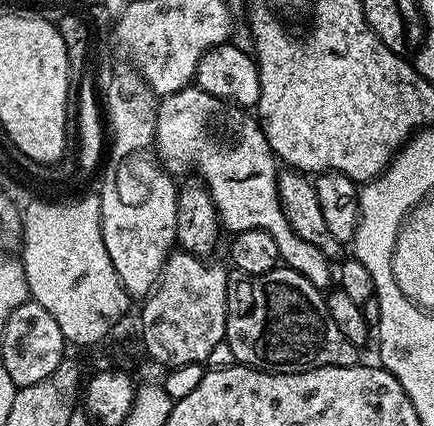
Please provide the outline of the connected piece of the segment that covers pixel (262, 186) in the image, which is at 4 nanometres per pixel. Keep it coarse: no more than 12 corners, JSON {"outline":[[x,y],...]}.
{"outline":[[196,86],[157,105],[155,151],[193,171],[230,233],[334,287],[283,214],[256,115]]}

